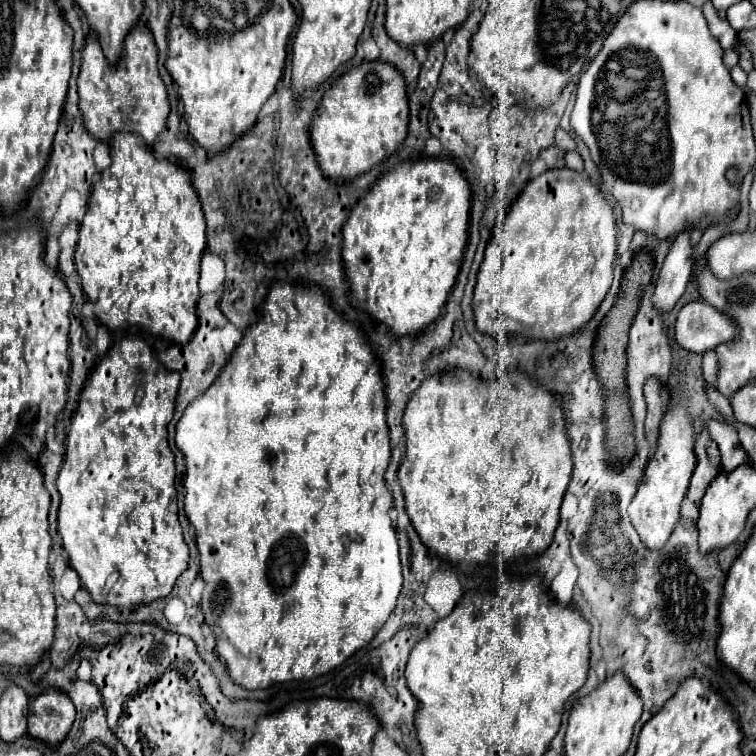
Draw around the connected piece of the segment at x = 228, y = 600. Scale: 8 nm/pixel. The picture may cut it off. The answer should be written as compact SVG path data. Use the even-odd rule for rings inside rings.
M279 281L273 283L273 287L269 287L267 297L261 305L261 313L259 319L255 323L251 323L245 329L245 335L241 339L241 343L237 345L235 353L229 357L227 365L221 369L221 375L217 377L217 381L213 383L213 387L207 389L207 393L199 395L187 409L185 415L181 417L181 421L177 423L177 447L181 449L181 453L185 455L185 463L187 463L187 473L185 473L185 513L191 521L191 525L195 527L195 539L197 539L197 549L199 549L199 561L201 561L201 577L205 579L205 589L203 589L203 613L205 613L205 621L213 631L215 637L215 651L219 653L219 657L227 663L227 671L231 675L231 679L245 687L245 689L265 689L273 683L285 683L285 681L311 681L315 677L327 675L331 673L335 667L339 667L341 663L345 663L355 651L359 651L361 647L369 645L369 641L375 637L375 633L383 627L383 623L389 619L389 615L395 609L397 603L397 595L401 591L401 553L399 553L399 543L397 543L397 533L393 527L393 521L389 519L389 509L393 505L393 497L385 485L385 471L389 467L389 459L391 459L391 445L389 445L389 427L387 427L387 395L385 395L387 383L383 377L383 371L377 363L377 357L373 355L361 327L353 321L347 321L341 313L337 313L327 295L323 293L323 289L319 285L302 285L298 283L287 283L287 281Z

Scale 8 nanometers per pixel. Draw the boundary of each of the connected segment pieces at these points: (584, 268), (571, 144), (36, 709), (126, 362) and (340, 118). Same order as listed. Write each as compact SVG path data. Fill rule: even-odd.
M549 169L531 179L515 199L507 219L495 231L481 263L473 313L475 325L483 333L515 333L529 339L557 339L581 329L597 311L613 281L613 263L617 249L617 227L613 209L585 173Z
M557 129L557 133L555 133L555 145L561 147L563 151L571 151L571 149L575 149L575 141L573 141L573 137L571 137L567 131L563 131L563 129Z
M49 689L29 699L27 733L49 745L59 745L75 721L75 707L67 693Z
M133 333L133 335L125 335L123 339L119 339L119 341L115 341L111 345L109 353L89 373L89 379L85 381L85 387L81 389L79 405L77 405L77 411L73 415L67 439L65 439L65 459L63 459L59 477L57 477L57 489L61 493L59 535L61 535L61 541L63 541L63 547L65 547L67 555L69 555L71 567L77 571L77 575L81 579L81 585L91 593L95 603L109 603L109 605L115 605L115 607L135 607L135 605L141 605L141 603L153 603L157 599L167 597L171 593L177 577L187 569L189 549L187 549L187 543L183 539L181 523L177 519L175 457L173 457L173 453L169 449L169 443L167 443L167 425L173 419L173 411L175 411L177 383L181 383L177 379L177 375L173 375L173 371L165 371L165 367L161 367L161 361L155 357L147 337L141 335L141 333ZM139 387L143 387L143 397L137 403L135 393L137 393Z
M363 61L343 73L319 101L311 125L311 143L325 177L347 181L399 149L407 135L407 85L389 63Z

